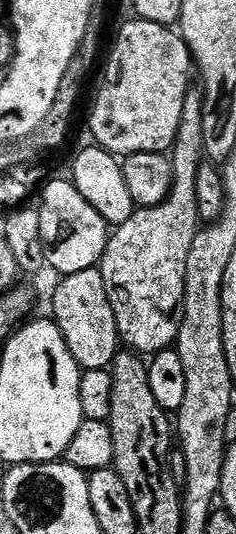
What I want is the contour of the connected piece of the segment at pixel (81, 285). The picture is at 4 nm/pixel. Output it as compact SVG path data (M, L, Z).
M96 267L82 269L82 273L65 275L59 280L52 295L51 318L58 325L74 361L84 371L111 368L122 340L114 321L114 309L110 309L110 297L106 297L106 281Z

